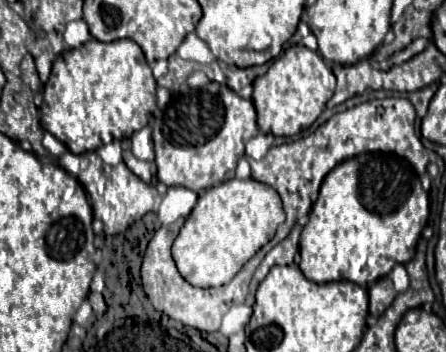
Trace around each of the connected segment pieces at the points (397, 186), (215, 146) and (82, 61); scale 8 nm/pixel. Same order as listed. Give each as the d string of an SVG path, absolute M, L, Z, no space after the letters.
M363 153L343 161L321 183L319 199L309 213L309 223L301 233L301 271L309 281L351 281L361 287L391 273L399 263L407 263L415 255L419 235L429 217L429 195L421 187L419 175L409 161L393 153Z
M207 85L171 97L167 107L153 117L151 129L157 179L167 187L183 185L193 191L219 185L235 171L237 161L245 153L245 143L259 135L253 103L239 97L227 85L217 85L213 89Z
M91 39L83 43L79 49L71 49L59 55L57 61L53 63L51 77L43 89L41 123L43 123L43 129L47 129L61 143L65 143L71 153L81 155L85 151L95 151L101 145L107 145L111 141L131 137L135 131L143 129L149 123L157 107L155 89L157 85L151 75L151 69L145 61L141 47L135 41L119 39L111 43L101 43L97 39Z

